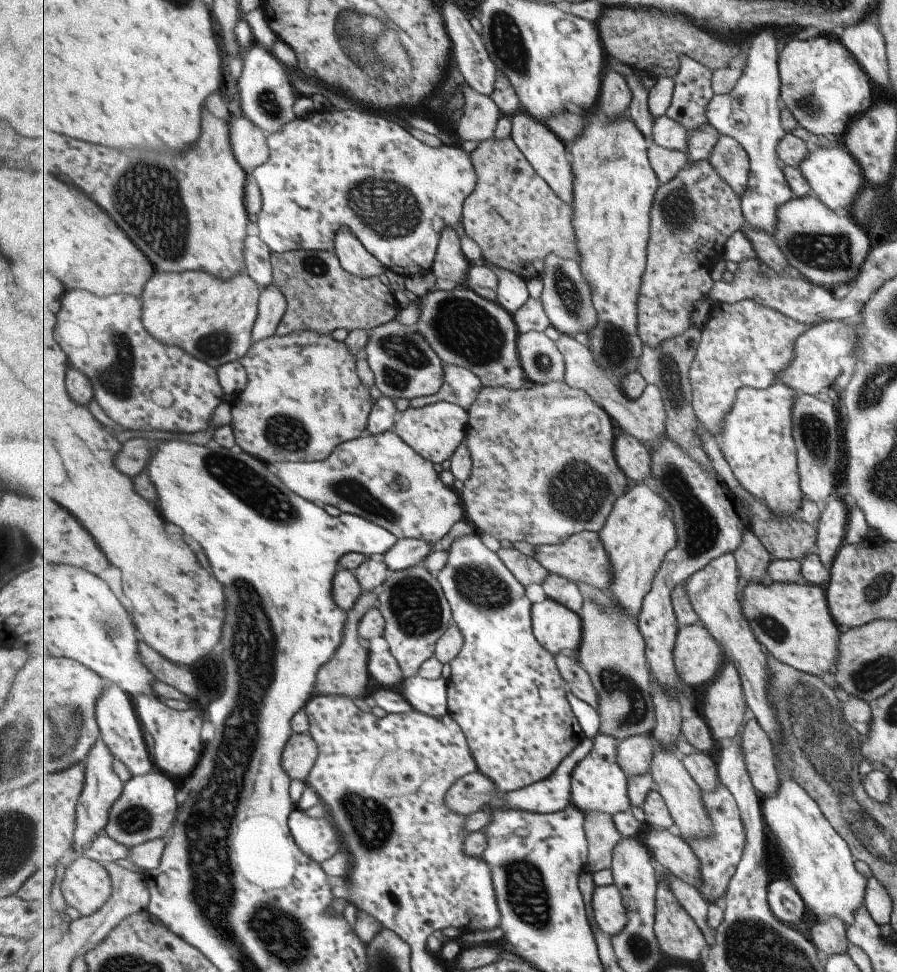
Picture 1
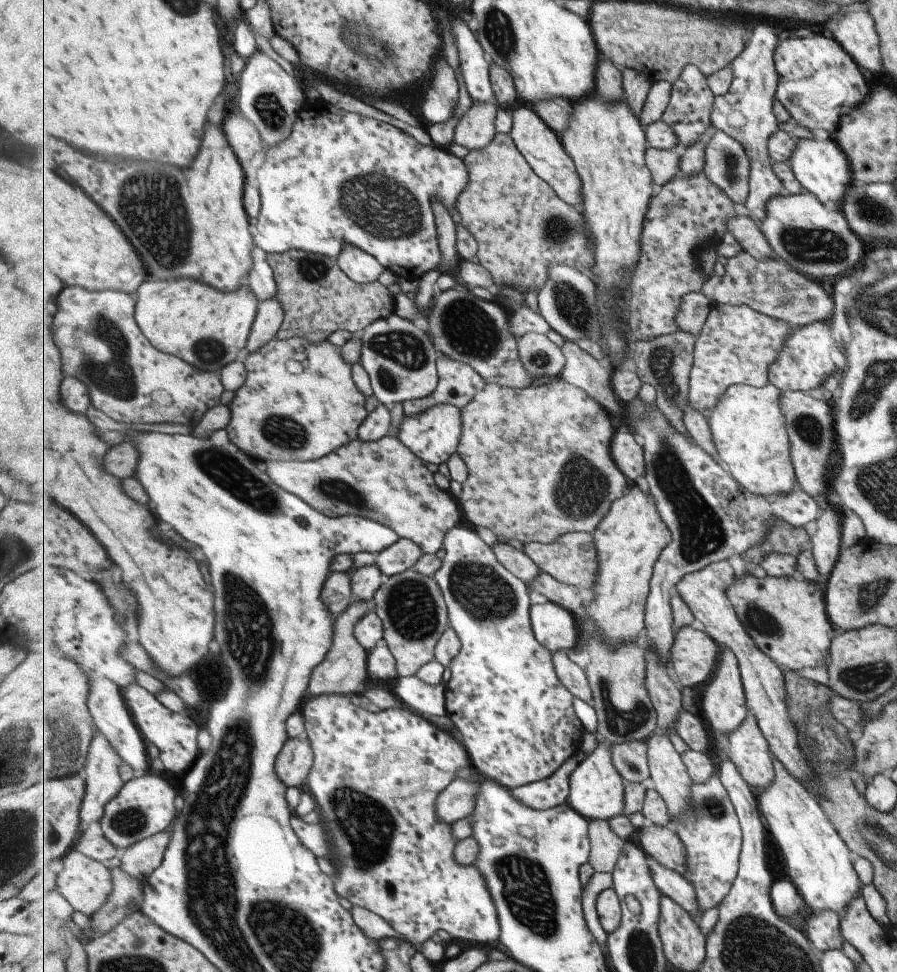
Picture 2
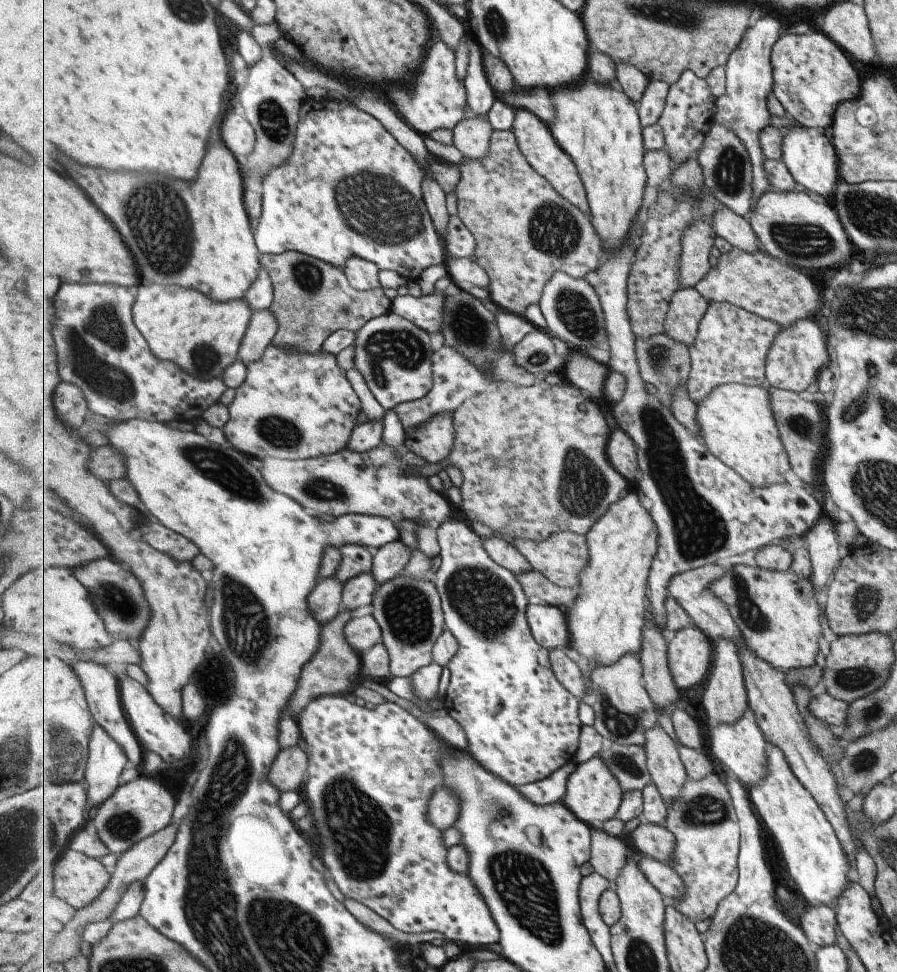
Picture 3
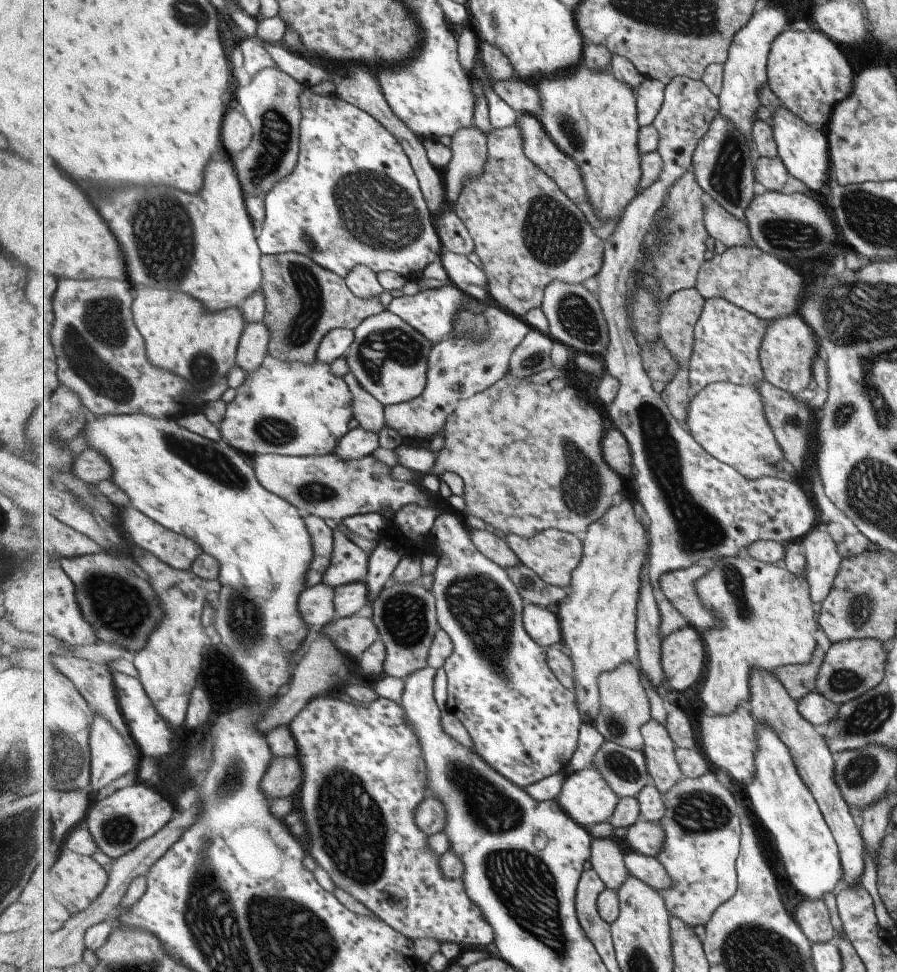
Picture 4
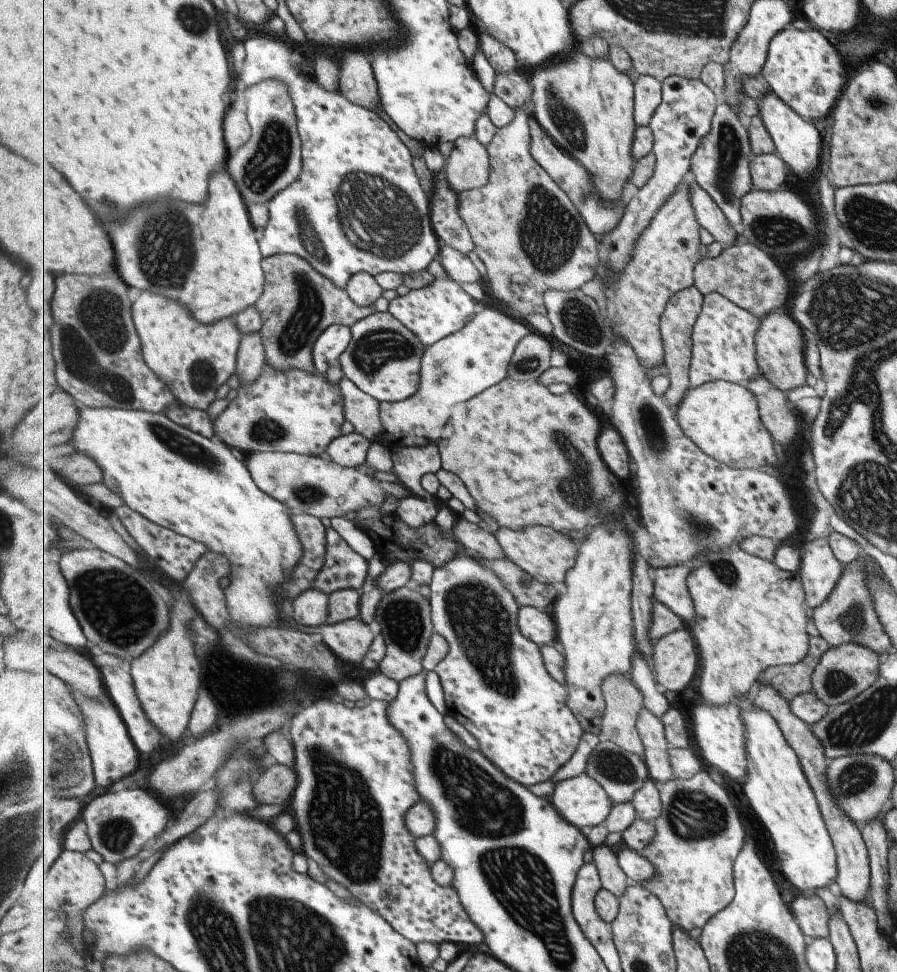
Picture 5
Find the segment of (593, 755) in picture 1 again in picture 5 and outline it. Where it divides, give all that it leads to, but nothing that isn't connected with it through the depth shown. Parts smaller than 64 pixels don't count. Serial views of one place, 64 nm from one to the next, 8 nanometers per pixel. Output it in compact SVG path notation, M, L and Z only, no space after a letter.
M589 771L558 782L551 800L565 820L582 830L605 823L615 806Z

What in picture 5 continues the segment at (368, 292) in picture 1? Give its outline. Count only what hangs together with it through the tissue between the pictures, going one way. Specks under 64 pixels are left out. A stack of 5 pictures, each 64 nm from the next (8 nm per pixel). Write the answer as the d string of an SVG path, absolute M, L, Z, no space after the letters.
M277 253L265 257L266 282L265 294L257 302L257 308L263 316L263 342L266 348L267 362L279 370L289 372L289 368L301 368L303 372L318 372L313 358L313 348L321 334L330 326L350 326L375 313L374 306L357 306L347 290L335 286L325 278L317 268L291 253Z

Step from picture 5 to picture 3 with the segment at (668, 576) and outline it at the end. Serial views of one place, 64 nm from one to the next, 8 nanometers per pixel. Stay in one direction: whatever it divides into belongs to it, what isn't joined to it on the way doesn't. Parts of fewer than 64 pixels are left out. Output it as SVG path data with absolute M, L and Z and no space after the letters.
M708 564L695 570L688 570L675 580L669 582L669 593L673 598L677 598L678 604L689 614L689 617L697 623L697 627L712 641L718 638L733 639L740 648L740 655L744 662L744 674L748 686L749 709L753 710L757 723L767 740L775 743L784 750L788 760L800 778L805 789L815 798L816 804L823 810L828 824L835 830L836 840L839 841L840 848L847 858L853 858L856 850L856 840L850 828L850 823L844 811L844 802L838 795L834 774L825 762L827 755L821 756L817 751L817 746L811 742L804 719L801 717L794 692L786 684L786 674L783 670L771 667L766 661L751 653L745 646L740 634L740 629L731 617L729 606L723 600L711 592L711 584L719 578L725 576L725 569L719 564Z

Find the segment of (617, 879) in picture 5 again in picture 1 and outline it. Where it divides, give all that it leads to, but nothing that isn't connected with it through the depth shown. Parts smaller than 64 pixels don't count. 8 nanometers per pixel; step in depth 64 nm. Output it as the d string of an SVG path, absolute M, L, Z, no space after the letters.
M587 813L586 831L589 841L590 871L594 874L612 868L613 850L622 838L614 824L614 818L604 813Z

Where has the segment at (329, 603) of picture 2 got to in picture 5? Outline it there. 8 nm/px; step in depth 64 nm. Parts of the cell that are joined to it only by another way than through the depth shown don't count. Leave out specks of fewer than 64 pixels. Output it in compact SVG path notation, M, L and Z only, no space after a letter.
M317 588L307 589L292 601L292 618L301 626L325 625L329 622L331 595Z

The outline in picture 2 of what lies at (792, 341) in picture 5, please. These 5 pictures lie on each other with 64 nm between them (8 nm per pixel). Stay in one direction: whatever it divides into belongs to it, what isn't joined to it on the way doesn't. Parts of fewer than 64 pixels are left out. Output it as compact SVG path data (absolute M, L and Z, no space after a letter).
M811 322L796 328L787 336L777 361L769 368L770 385L774 385L783 392L800 391L803 393L807 393L815 386L821 386L824 378L831 374L831 370L834 371L829 358L831 348L838 351L834 343L829 337L829 322Z

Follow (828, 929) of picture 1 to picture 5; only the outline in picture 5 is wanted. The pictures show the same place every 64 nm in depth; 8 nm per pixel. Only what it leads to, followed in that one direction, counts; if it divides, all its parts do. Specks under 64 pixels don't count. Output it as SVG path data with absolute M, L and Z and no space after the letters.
M796 896L791 903L794 915L797 916L798 923L803 929L805 936L810 939L828 938L829 930L827 923L829 918L823 901L815 896Z

